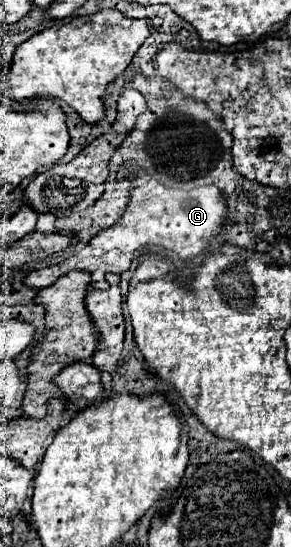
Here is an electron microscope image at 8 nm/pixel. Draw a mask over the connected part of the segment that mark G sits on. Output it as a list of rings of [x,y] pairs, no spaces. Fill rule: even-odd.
[[[138,171],[134,179],[130,179],[130,185],[132,185],[130,201],[124,209],[124,215],[120,215],[112,227],[102,229],[98,235],[94,235],[90,243],[70,259],[28,273],[24,283],[32,289],[44,289],[52,285],[60,275],[78,269],[78,271],[90,271],[94,289],[106,289],[108,283],[104,275],[128,271],[132,255],[140,249],[148,249],[150,245],[174,251],[180,255],[180,259],[192,259],[208,251],[210,241],[220,233],[220,223],[226,217],[226,199],[220,195],[216,187],[206,185],[182,191],[174,187],[164,187],[160,181],[148,177],[144,171]]]

